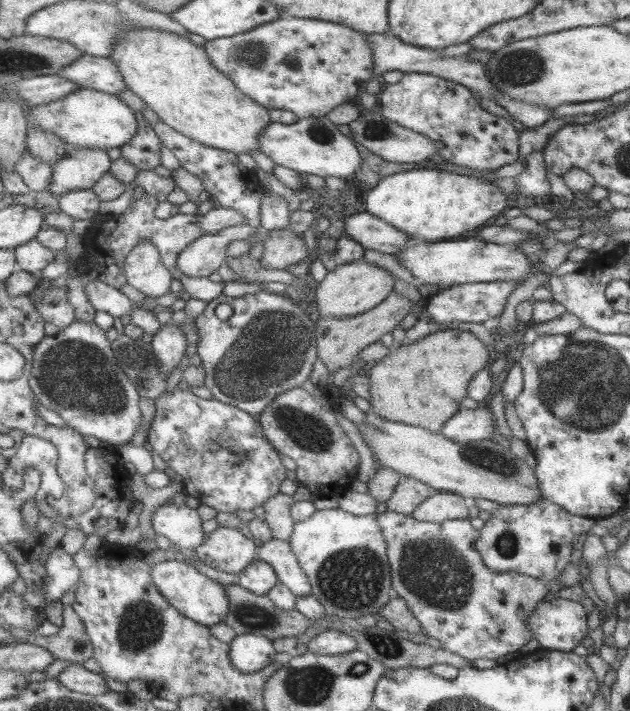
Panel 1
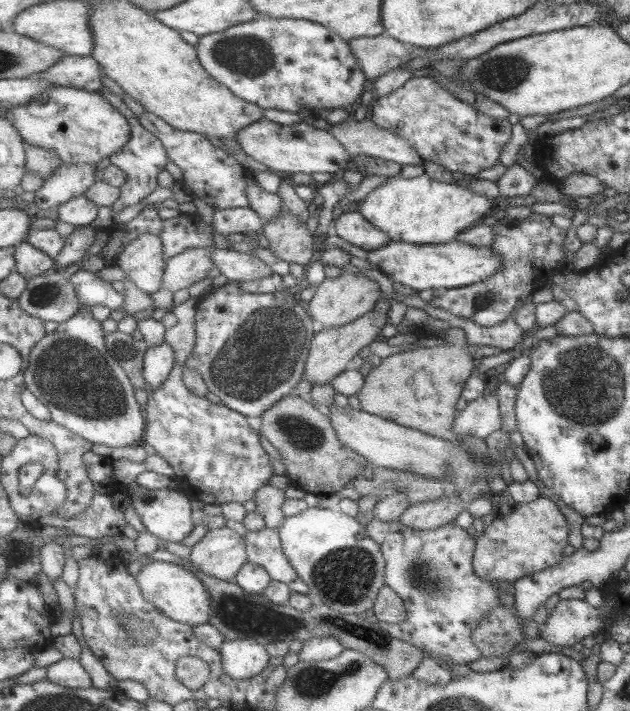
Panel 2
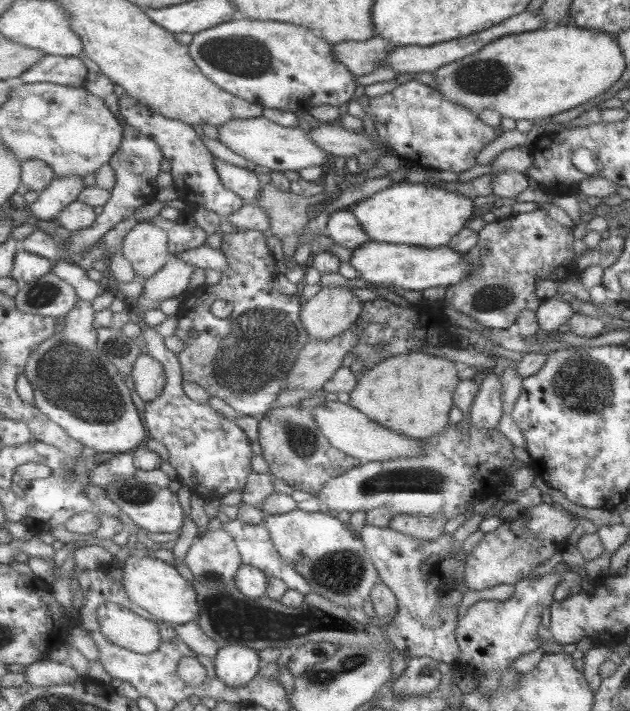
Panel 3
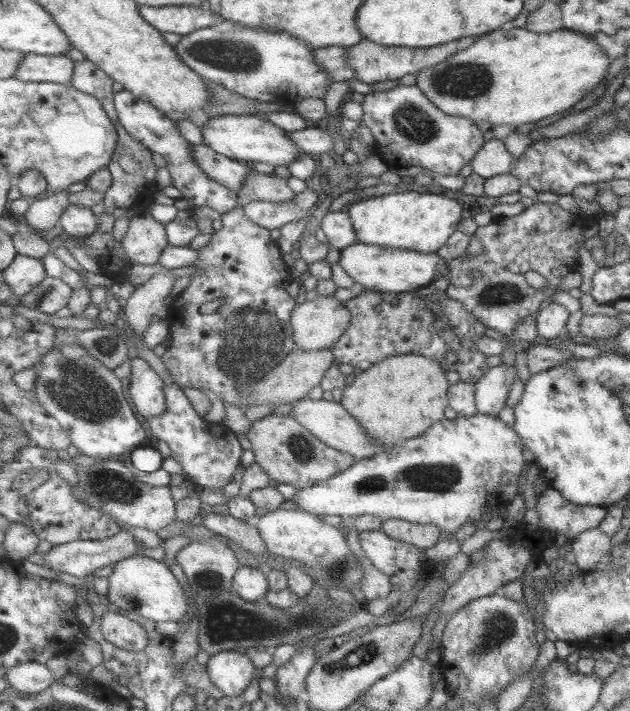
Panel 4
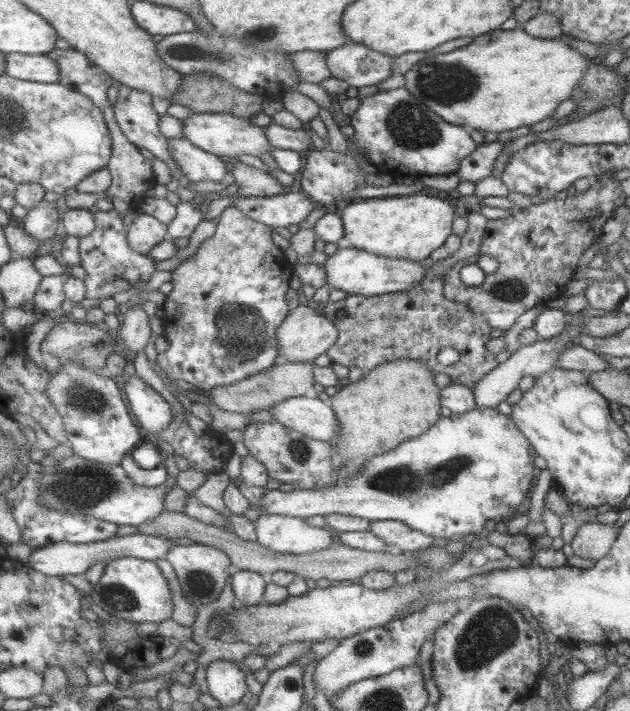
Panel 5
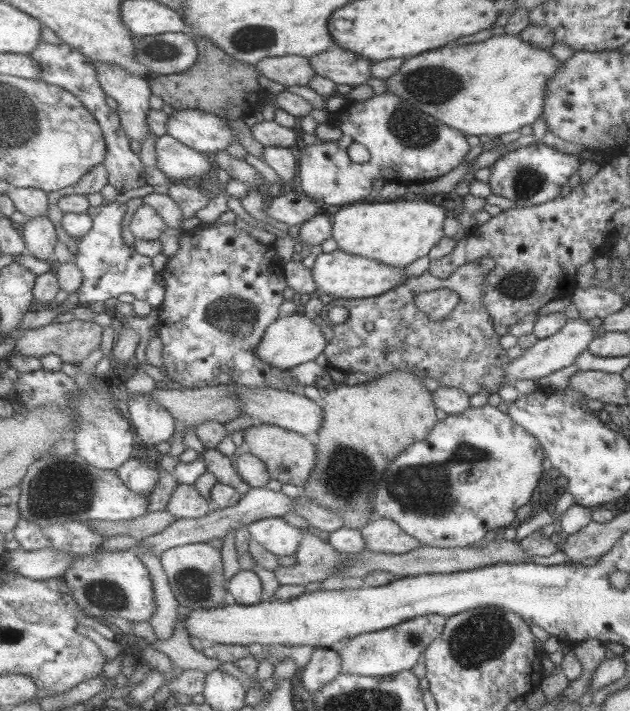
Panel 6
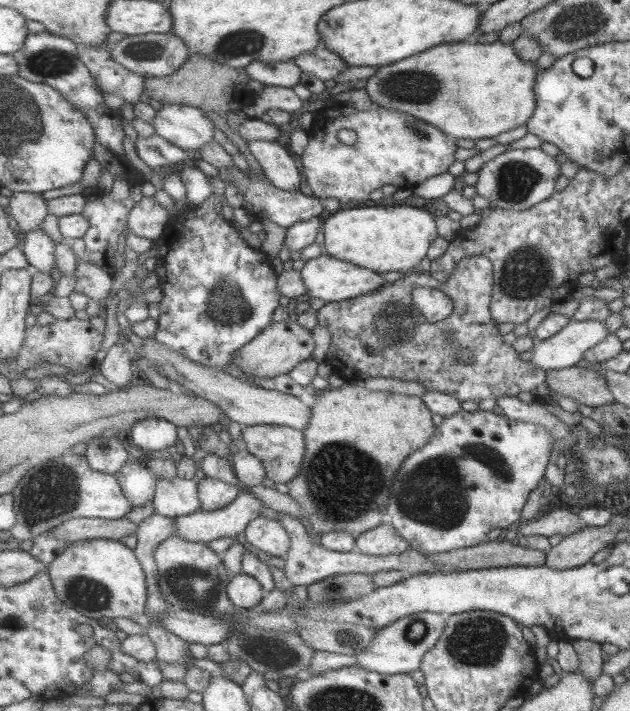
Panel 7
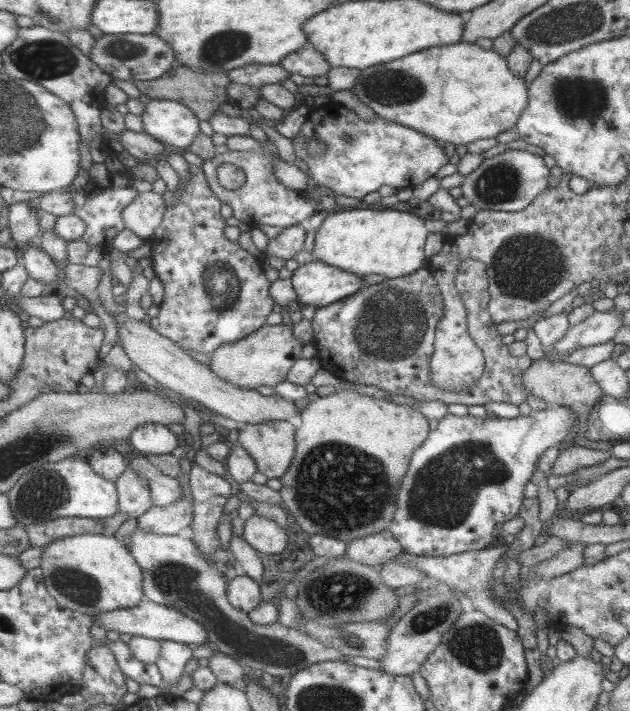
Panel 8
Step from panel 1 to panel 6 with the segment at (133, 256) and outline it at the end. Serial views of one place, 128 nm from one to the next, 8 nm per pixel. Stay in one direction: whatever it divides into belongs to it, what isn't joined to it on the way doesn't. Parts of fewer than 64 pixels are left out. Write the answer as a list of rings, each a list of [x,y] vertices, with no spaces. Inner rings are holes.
[[[141,202],[134,204],[134,214],[129,228],[135,240],[159,240],[167,227],[165,219],[155,208]]]

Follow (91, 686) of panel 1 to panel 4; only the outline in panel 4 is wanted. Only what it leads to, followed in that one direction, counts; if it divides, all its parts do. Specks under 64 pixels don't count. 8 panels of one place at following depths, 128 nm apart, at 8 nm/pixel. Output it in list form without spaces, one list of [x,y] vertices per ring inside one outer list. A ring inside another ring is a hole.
[[[36,662],[11,667],[4,677],[11,688],[22,694],[39,694],[56,681],[45,664]]]

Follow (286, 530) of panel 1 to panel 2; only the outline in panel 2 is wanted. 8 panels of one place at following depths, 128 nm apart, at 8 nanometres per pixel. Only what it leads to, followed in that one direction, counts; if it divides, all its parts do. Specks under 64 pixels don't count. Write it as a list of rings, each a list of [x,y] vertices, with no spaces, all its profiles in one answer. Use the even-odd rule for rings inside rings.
[[[271,484],[259,488],[254,502],[256,504],[256,510],[264,516],[267,528],[278,530],[287,518],[282,511],[285,499],[285,490],[281,490],[281,488],[277,488]]]

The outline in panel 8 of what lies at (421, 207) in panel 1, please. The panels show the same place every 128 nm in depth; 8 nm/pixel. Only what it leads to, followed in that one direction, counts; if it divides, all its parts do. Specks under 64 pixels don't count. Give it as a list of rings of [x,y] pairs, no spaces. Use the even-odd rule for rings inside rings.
[[[357,206],[342,212],[329,212],[317,226],[311,254],[314,260],[322,260],[325,264],[361,276],[381,274],[387,279],[399,278],[413,274],[428,264],[425,247],[427,237],[434,229],[422,217],[411,212],[392,207]]]

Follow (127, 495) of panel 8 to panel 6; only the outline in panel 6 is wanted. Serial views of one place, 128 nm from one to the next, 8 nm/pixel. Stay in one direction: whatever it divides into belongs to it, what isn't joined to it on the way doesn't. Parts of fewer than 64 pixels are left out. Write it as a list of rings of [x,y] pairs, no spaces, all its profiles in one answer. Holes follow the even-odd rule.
[[[130,458],[118,468],[119,477],[126,482],[127,487],[141,496],[149,496],[159,484],[161,473],[156,467],[149,468],[145,460]]]

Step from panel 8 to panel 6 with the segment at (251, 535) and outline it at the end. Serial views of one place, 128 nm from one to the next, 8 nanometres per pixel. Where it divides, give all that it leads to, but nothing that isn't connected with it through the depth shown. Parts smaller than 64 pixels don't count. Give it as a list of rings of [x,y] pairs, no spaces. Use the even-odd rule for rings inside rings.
[[[282,517],[255,521],[248,525],[247,529],[259,544],[279,556],[295,555],[303,541],[303,528],[291,526]]]

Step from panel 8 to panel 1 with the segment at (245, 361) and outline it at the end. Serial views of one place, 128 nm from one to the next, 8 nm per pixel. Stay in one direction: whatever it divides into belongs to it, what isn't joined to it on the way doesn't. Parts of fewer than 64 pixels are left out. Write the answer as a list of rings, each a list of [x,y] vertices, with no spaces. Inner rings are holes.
[[[356,260],[349,264],[339,264],[338,267],[329,271],[327,278],[320,282],[313,292],[312,298],[315,298],[320,318],[343,318],[347,316],[357,316],[364,312],[369,312],[378,307],[391,293],[395,286],[395,277],[385,268],[377,267],[374,264],[366,263],[363,260]]]

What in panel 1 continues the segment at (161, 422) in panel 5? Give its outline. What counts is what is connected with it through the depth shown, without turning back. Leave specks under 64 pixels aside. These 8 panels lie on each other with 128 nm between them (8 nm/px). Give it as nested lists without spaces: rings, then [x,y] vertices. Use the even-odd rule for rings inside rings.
[[[167,323],[153,338],[151,346],[155,354],[157,354],[157,361],[161,365],[161,371],[169,375],[185,358],[189,343],[187,343],[185,334],[177,325]]]

